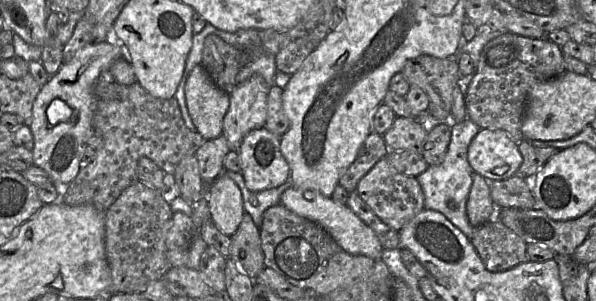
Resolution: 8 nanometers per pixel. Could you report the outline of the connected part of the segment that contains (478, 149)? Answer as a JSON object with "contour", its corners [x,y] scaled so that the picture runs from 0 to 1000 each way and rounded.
{"contour":[[[809,425],[785,485],[784,532],[794,571],[820,605],[866,581],[878,522],[849,435]]]}

